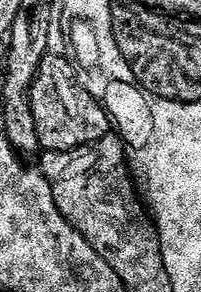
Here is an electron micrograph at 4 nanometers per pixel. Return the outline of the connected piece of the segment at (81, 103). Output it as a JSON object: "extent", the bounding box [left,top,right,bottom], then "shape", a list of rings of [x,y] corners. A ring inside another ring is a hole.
{"extent":[30,55,112,152],"shape":[[[47,55],[38,67],[38,75],[30,90],[31,112],[35,116],[32,129],[37,143],[46,152],[70,152],[73,148],[84,147],[107,136],[112,128],[112,121],[103,105],[81,87],[75,65],[65,58]]]}

